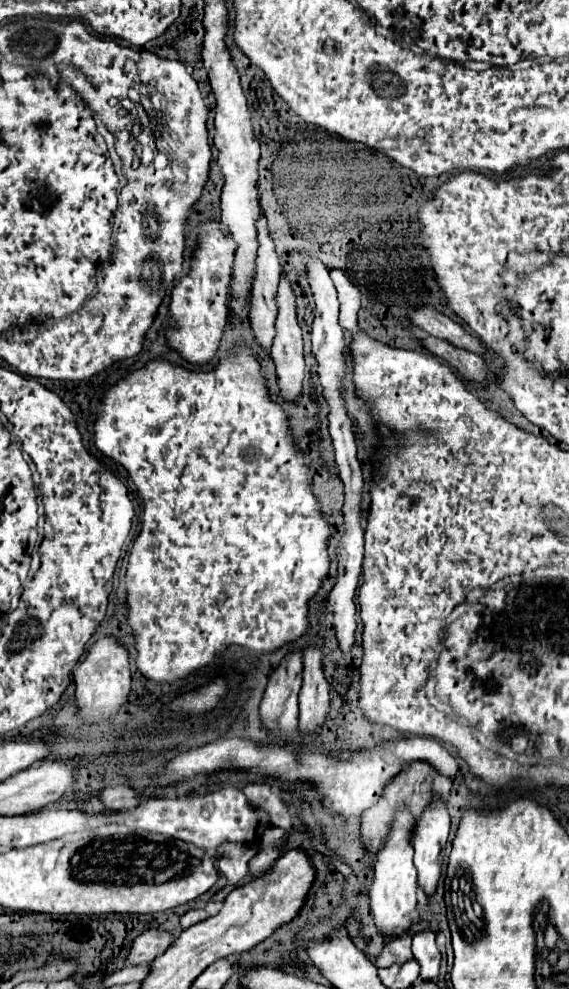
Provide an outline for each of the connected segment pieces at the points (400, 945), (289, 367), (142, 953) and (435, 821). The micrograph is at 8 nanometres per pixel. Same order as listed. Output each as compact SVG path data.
M397 937L393 941L389 941L383 951L377 957L377 963L381 965L397 965L397 963L405 963L405 961L413 961L413 953L411 953L411 937Z
M281 273L277 293L275 293L275 303L277 303L277 319L275 319L275 339L271 345L271 357L277 365L277 375L279 375L279 387L281 393L287 399L295 399L301 391L301 381L303 381L303 337L301 337L301 327L297 323L297 305L295 305L295 293L291 289L291 283L287 279L287 273Z
M145 931L141 933L131 947L131 953L127 957L129 965L151 965L161 953L167 951L167 947L173 943L173 935L165 931Z
M431 803L425 809L417 825L417 837L413 841L415 847L415 867L417 867L417 883L427 897L437 893L437 881L441 877L441 851L445 849L449 835L449 813L441 803Z

